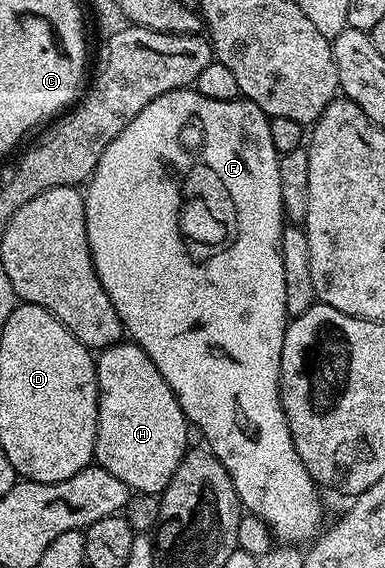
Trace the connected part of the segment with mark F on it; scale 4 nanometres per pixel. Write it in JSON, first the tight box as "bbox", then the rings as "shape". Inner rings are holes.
{"bbox":[83,86,322,546],"shape":[[[193,86],[159,94],[159,98],[155,98],[155,102],[147,102],[147,106],[143,106],[143,110],[139,110],[139,114],[135,114],[135,118],[131,118],[123,130],[119,130],[115,142],[103,150],[83,195],[89,253],[99,282],[103,282],[103,290],[107,290],[107,298],[111,298],[111,306],[115,306],[128,339],[140,346],[151,362],[155,362],[159,374],[163,374],[167,386],[171,386],[186,420],[196,431],[197,428],[201,431],[208,451],[219,458],[219,462],[223,462],[227,474],[231,474],[231,482],[241,500],[242,509],[248,515],[264,520],[278,541],[289,546],[301,546],[312,541],[322,531],[322,493],[295,450],[295,442],[291,438],[289,423],[281,405],[281,355],[287,323],[287,282],[283,282],[281,235],[287,227],[287,221],[279,190],[279,153],[275,142],[271,142],[269,122],[270,117],[265,115],[262,108],[244,98],[215,102],[215,98],[200,96]]]}

